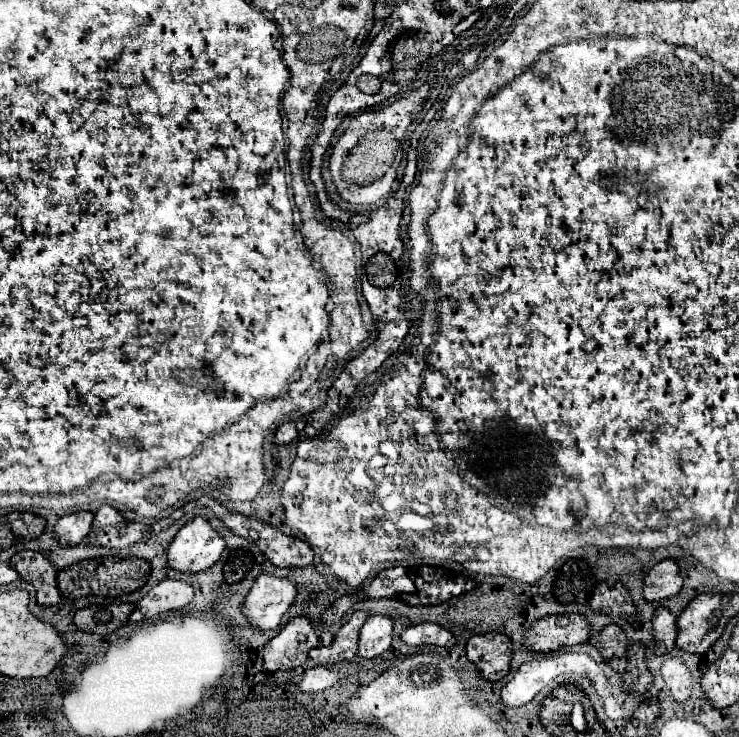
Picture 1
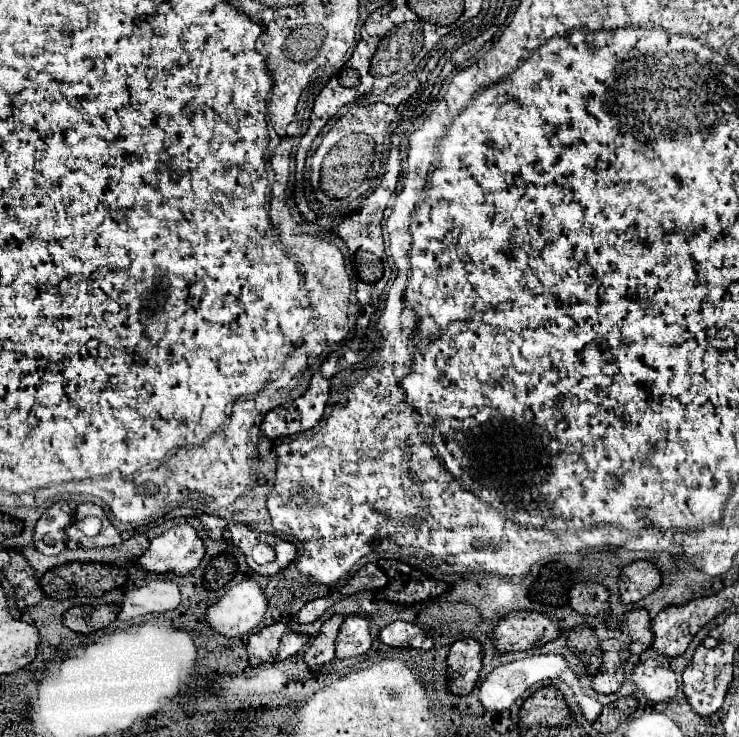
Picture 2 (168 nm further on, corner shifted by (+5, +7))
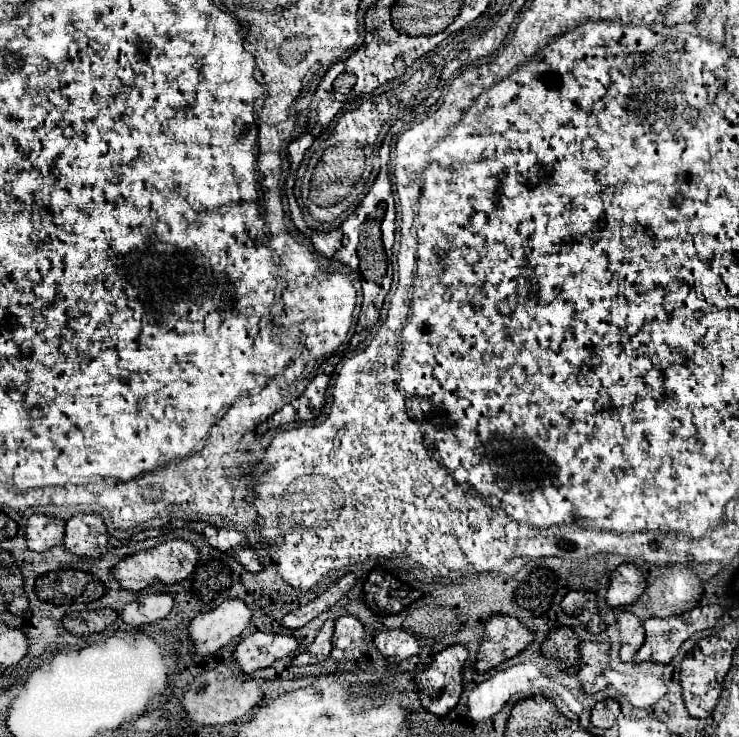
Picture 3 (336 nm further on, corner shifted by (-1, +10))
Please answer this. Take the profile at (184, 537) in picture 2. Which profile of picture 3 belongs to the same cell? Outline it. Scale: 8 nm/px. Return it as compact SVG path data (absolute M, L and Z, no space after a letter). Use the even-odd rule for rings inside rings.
M169 540L165 544L159 544L151 550L143 550L137 552L125 560L121 560L115 568L113 568L113 578L121 584L121 588L129 590L129 592L139 592L147 586L151 586L151 582L161 582L161 584L175 584L181 582L185 578L189 578L193 574L193 568L199 560L199 552L193 544L185 542L185 540Z

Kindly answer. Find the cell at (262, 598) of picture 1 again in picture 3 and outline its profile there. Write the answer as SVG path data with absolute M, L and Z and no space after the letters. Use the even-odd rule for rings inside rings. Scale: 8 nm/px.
M225 600L213 612L195 616L189 626L189 638L195 656L203 658L217 652L227 642L239 638L239 634L249 626L251 610L243 600Z

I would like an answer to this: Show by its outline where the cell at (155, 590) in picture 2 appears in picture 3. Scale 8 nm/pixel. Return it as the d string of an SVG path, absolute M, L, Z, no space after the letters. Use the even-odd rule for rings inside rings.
M147 594L137 602L129 602L123 608L123 622L129 626L151 624L165 618L173 608L173 598L169 594Z

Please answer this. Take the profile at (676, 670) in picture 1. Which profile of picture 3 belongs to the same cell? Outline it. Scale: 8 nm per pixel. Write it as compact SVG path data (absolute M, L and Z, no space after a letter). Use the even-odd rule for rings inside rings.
M607 670L605 678L617 692L621 692L631 702L633 708L651 706L655 700L667 694L667 684L663 682L663 678L653 674L621 674L615 670Z

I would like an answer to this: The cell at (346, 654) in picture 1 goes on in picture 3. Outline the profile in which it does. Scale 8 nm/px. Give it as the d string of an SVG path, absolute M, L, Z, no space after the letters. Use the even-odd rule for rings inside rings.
M327 620L323 624L323 628L319 630L317 638L309 644L309 648L301 654L297 654L291 664L295 666L303 666L303 664L319 664L323 660L329 658L331 652L331 636L333 636L333 620Z

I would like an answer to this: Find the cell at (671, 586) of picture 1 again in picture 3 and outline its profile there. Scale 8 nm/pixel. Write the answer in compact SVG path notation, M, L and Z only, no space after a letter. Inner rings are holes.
M621 564L609 580L609 590L607 590L607 604L611 608L627 606L635 602L645 590L645 578L639 572L637 566L633 564Z

